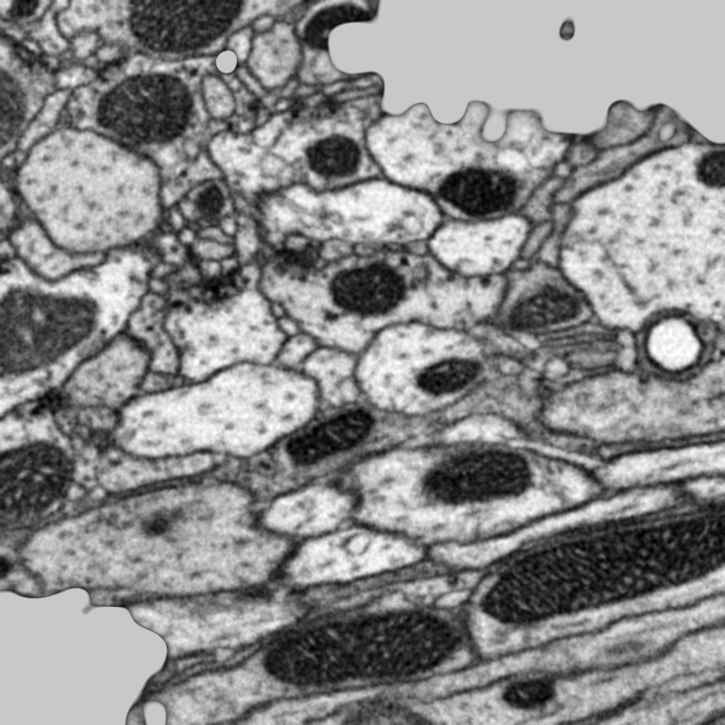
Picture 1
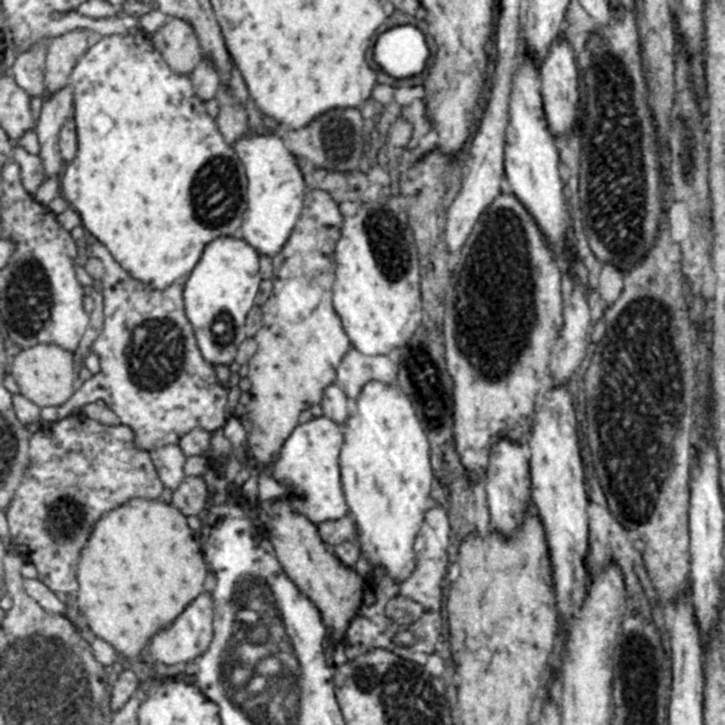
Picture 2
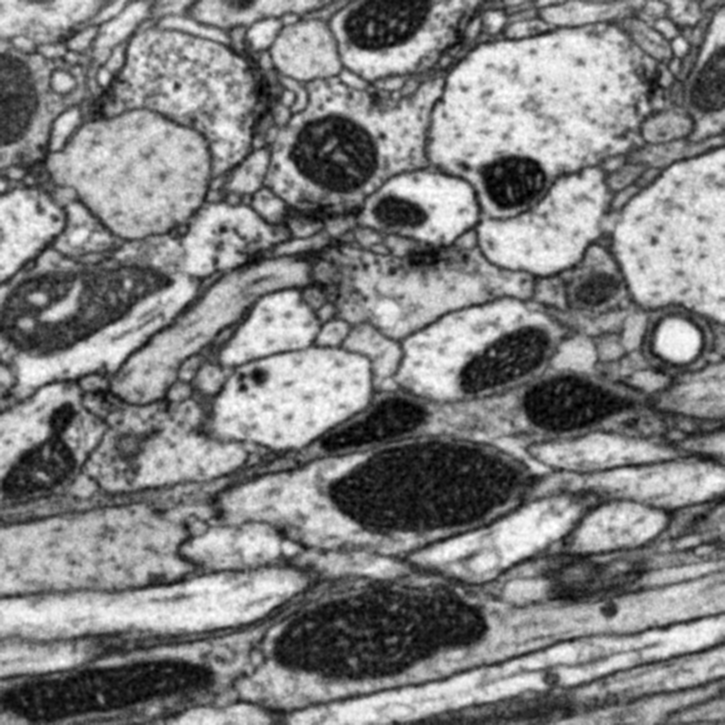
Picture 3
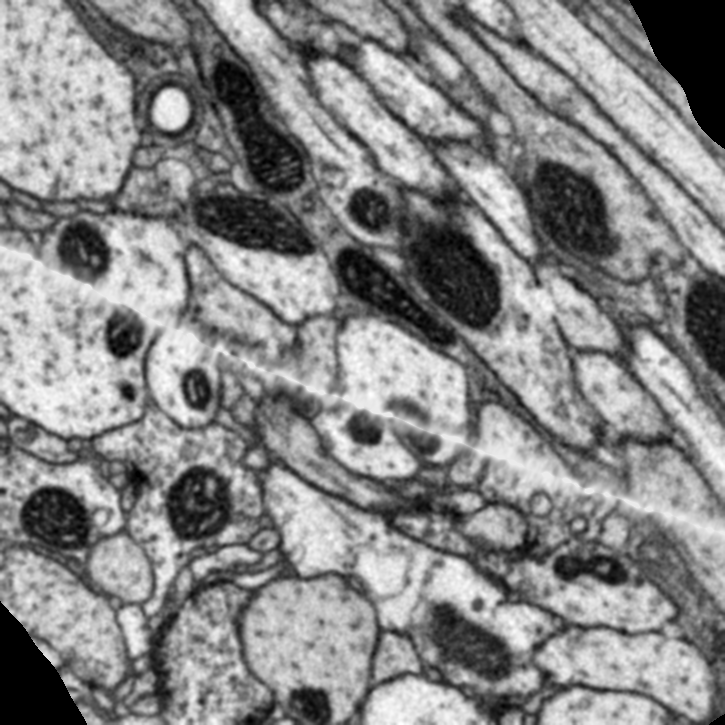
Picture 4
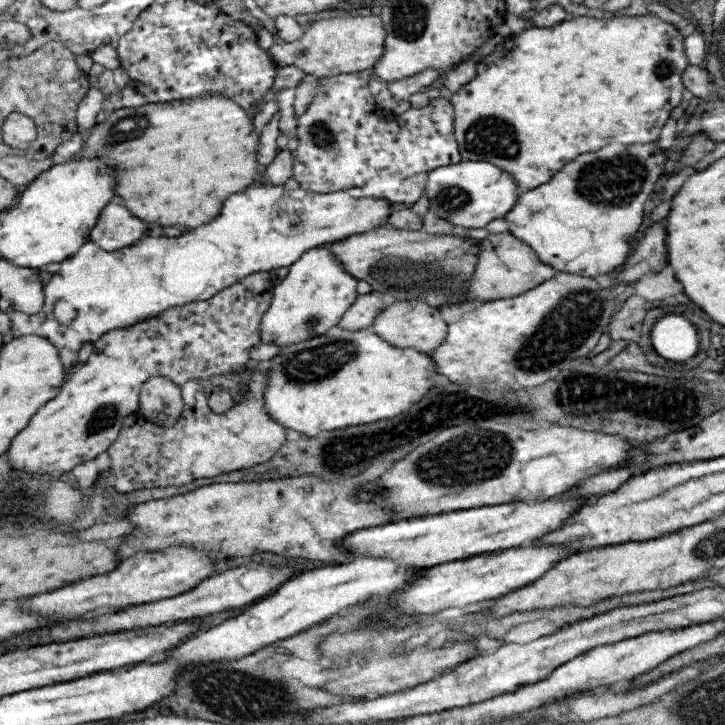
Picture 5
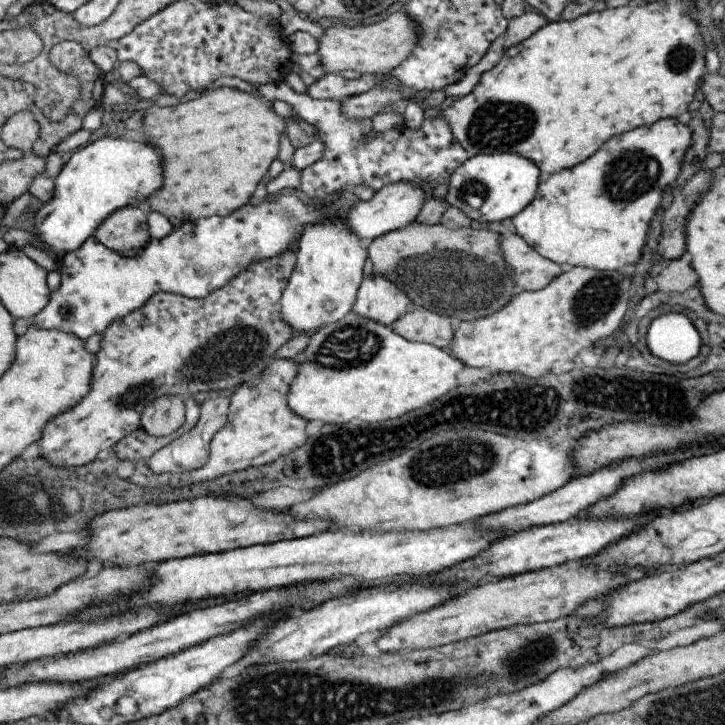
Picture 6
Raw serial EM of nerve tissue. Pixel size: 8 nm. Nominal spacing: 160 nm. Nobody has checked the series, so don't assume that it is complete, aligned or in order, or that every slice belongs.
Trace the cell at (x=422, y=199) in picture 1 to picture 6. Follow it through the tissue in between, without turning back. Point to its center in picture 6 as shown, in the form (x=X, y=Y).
(x=489, y=187)

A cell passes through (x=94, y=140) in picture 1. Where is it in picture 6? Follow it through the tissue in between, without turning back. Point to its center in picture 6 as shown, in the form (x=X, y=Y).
(x=219, y=147)

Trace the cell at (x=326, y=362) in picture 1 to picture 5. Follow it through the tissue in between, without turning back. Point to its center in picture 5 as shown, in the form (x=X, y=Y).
(x=406, y=324)

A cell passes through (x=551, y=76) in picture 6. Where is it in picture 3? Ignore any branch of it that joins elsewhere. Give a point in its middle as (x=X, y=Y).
(x=514, y=115)

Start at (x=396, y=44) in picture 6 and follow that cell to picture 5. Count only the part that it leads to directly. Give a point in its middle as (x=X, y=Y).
(x=337, y=46)

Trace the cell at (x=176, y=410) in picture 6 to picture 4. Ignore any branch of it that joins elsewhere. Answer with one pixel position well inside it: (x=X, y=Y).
(x=498, y=526)

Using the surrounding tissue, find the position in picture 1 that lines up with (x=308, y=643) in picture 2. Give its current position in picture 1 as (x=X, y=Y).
(x=77, y=361)

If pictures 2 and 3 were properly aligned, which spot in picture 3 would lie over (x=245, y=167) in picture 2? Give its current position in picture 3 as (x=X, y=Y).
(x=533, y=211)

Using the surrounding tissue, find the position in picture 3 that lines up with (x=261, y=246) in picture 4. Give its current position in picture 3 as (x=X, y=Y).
(x=511, y=342)

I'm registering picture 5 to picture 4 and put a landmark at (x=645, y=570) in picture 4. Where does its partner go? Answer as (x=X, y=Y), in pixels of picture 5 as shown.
(x=40, y=487)

